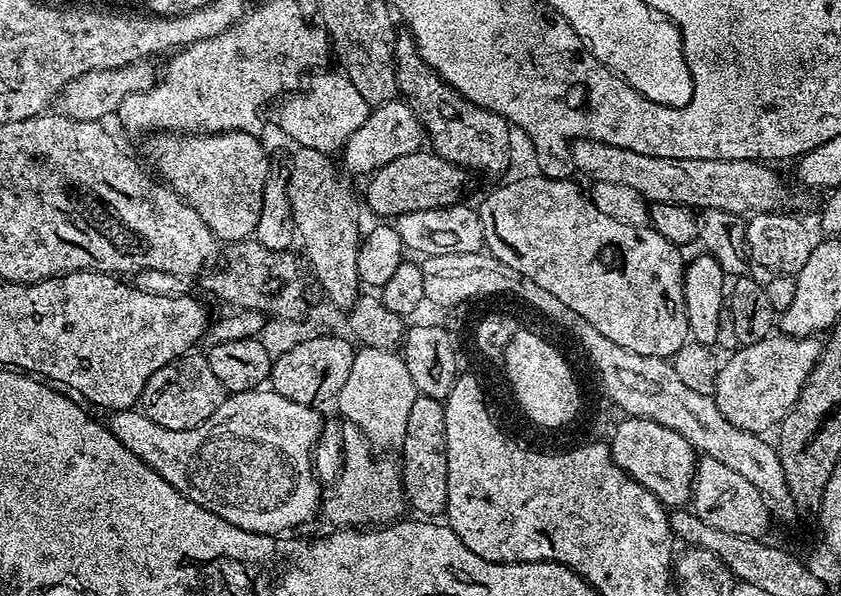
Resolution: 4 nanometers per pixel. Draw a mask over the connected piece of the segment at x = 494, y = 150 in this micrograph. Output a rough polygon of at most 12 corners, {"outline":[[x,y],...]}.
{"outline":[[396,38],[396,87],[436,155],[509,171],[507,120],[464,99]]}

